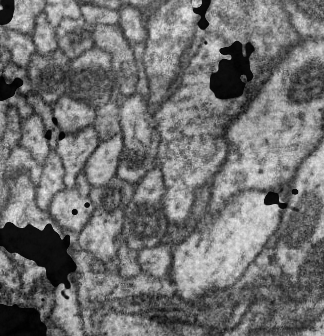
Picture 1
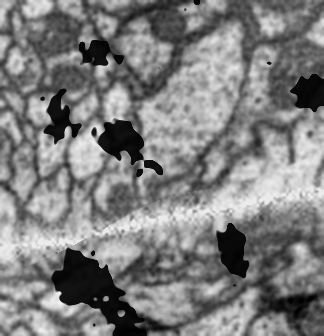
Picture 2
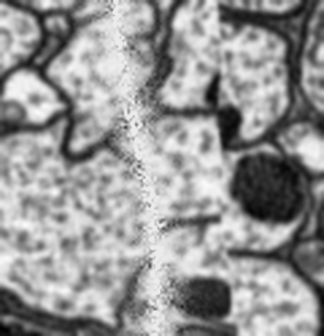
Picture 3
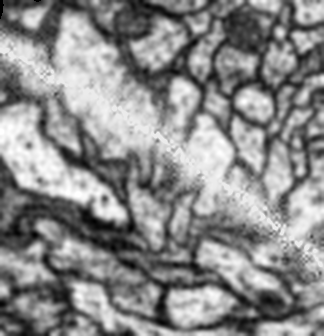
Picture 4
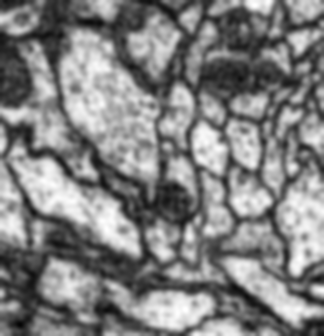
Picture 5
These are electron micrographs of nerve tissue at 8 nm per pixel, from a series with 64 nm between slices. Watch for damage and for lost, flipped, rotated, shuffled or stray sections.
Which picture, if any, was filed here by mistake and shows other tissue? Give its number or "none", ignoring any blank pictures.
3

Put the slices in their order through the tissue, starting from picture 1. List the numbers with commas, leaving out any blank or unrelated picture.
1, 5, 2, 4

